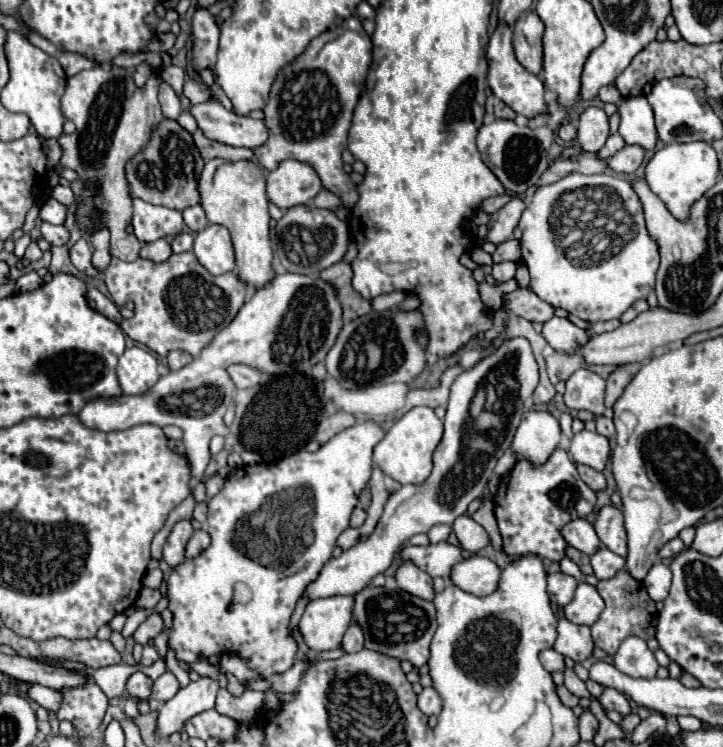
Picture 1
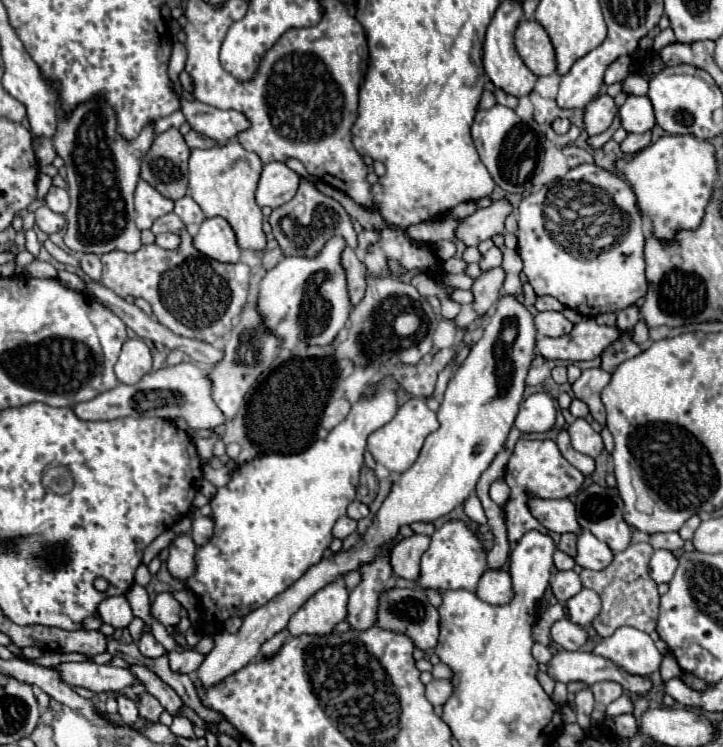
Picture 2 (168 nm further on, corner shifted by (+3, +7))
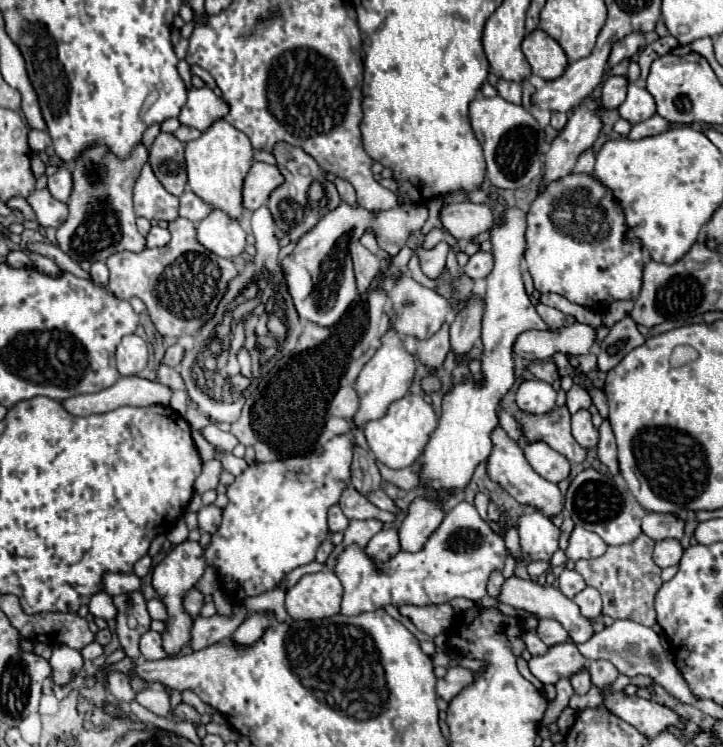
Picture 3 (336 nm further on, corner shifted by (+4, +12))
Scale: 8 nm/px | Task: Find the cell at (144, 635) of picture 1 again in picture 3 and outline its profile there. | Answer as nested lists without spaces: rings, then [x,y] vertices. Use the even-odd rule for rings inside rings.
[[[191,588],[191,590],[183,596],[183,608],[185,608],[185,612],[187,612],[191,618],[197,618],[201,606],[203,606],[203,594],[201,594],[199,590]]]

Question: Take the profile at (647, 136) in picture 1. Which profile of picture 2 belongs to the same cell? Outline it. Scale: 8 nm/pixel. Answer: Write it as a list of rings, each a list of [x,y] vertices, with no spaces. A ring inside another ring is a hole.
[[[628,95],[628,99],[620,107],[620,123],[628,133],[650,131],[656,125],[650,99],[638,97],[638,95]]]

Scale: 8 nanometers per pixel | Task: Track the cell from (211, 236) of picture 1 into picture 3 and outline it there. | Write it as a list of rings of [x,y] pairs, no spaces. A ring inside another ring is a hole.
[[[211,210],[211,214],[199,222],[197,240],[221,258],[235,258],[245,252],[243,228],[221,210]]]

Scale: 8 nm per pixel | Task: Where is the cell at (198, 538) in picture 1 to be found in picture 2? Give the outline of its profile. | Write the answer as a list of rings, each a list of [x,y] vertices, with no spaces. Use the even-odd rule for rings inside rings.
[[[196,515],[194,521],[192,521],[192,539],[196,541],[196,545],[204,545],[214,533],[214,521],[212,517],[202,517],[202,515]]]

